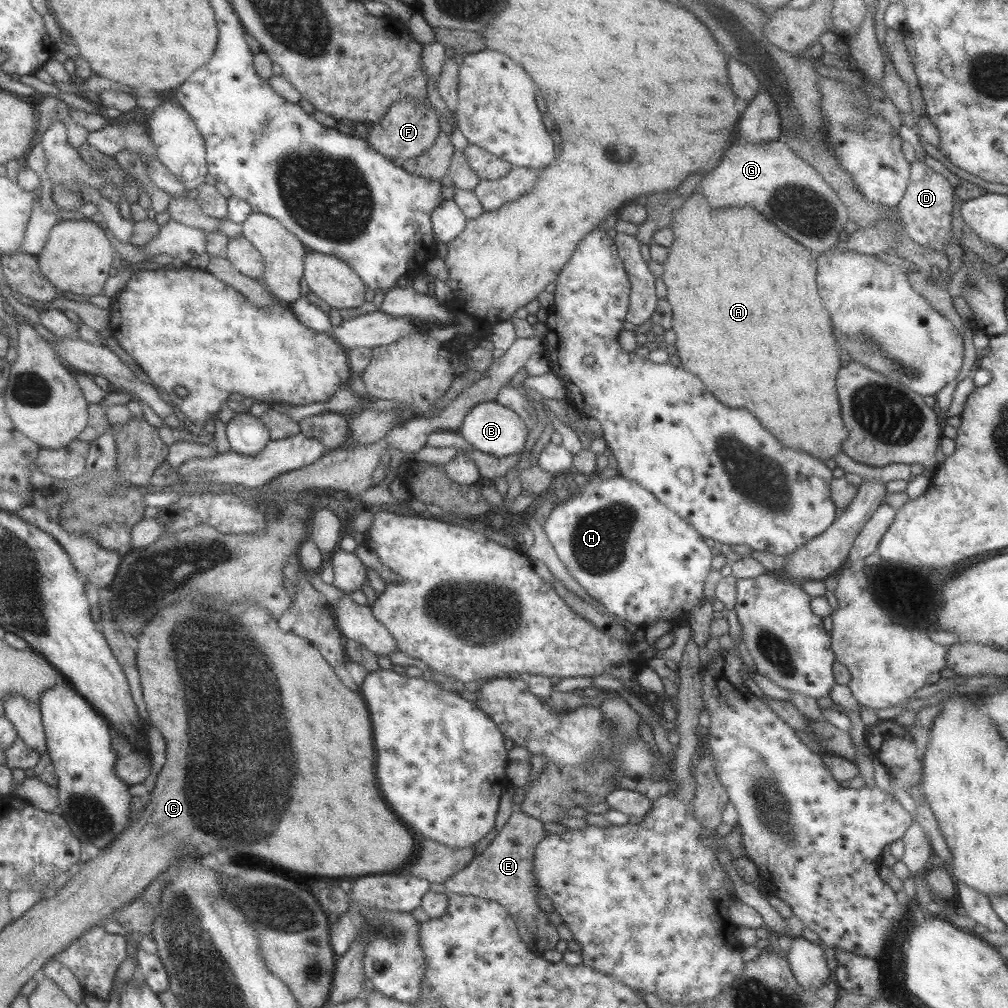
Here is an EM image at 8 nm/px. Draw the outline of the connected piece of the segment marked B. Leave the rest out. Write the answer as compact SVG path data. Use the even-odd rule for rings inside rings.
M494 400L481 402L471 407L467 411L461 429L458 434L461 435L475 450L480 450L485 454L496 456L497 458L518 454L523 449L527 432L527 424L516 412L513 412L505 405L498 404Z

